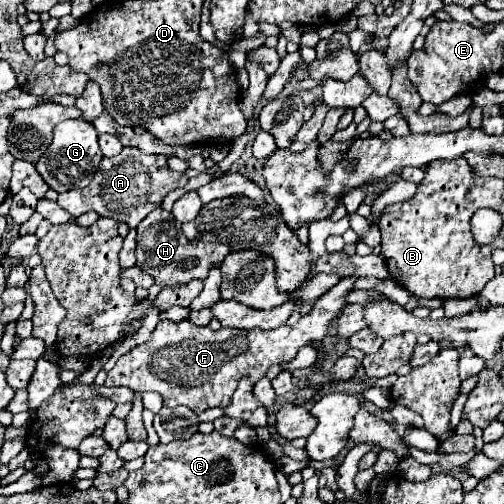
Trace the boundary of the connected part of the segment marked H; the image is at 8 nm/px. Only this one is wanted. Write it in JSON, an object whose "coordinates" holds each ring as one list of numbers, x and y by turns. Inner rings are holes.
{"coordinates":[[156,208,154,212,150,212,150,216,136,230,138,230,138,236,136,236,138,266,144,272,150,272,156,284,162,284,162,286,186,284,190,280,206,280,208,272,214,266,222,264,222,260,230,252,230,246,222,242,202,242,200,238,188,240,180,230,178,220,174,220,172,214,162,208]]}

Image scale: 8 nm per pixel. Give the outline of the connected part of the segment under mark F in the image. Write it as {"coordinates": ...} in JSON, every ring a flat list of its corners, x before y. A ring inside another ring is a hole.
{"coordinates":[[342,278,332,290,320,296,314,308,294,326,284,324,274,330,220,328,214,332,208,326,192,324,189,319,178,324,168,319,160,320,146,344,136,346,116,362,108,372,106,386,128,386,134,392,158,392,164,398,164,406,188,406,196,414,214,406,226,408,244,374,258,382,266,376,270,366,294,360,302,346,324,342,328,324,338,318,348,304,346,296,354,290,354,282,356,278]]}

